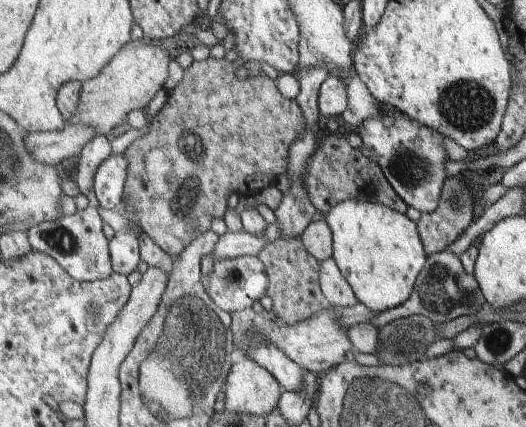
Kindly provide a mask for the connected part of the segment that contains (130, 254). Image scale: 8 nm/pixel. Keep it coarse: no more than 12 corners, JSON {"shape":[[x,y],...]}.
{"shape":[[134,228],[114,234],[113,269],[130,276],[140,266]]}

